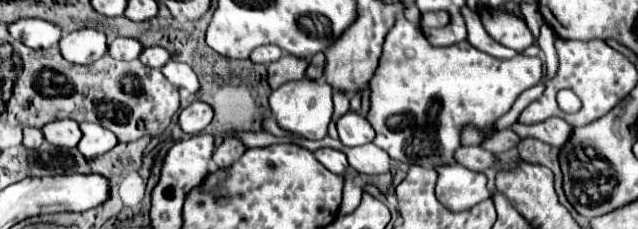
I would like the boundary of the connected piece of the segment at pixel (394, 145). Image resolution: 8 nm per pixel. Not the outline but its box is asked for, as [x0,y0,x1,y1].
[367,17,543,167]

